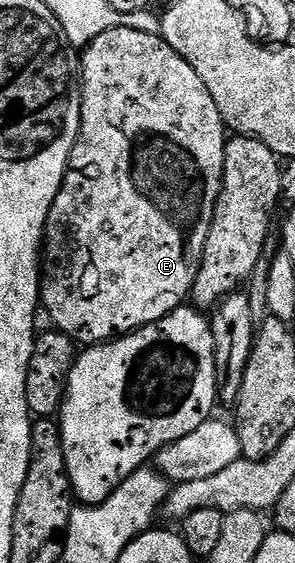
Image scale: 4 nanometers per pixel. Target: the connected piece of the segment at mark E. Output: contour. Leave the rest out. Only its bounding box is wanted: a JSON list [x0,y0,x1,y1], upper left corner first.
[40,29,227,346]

